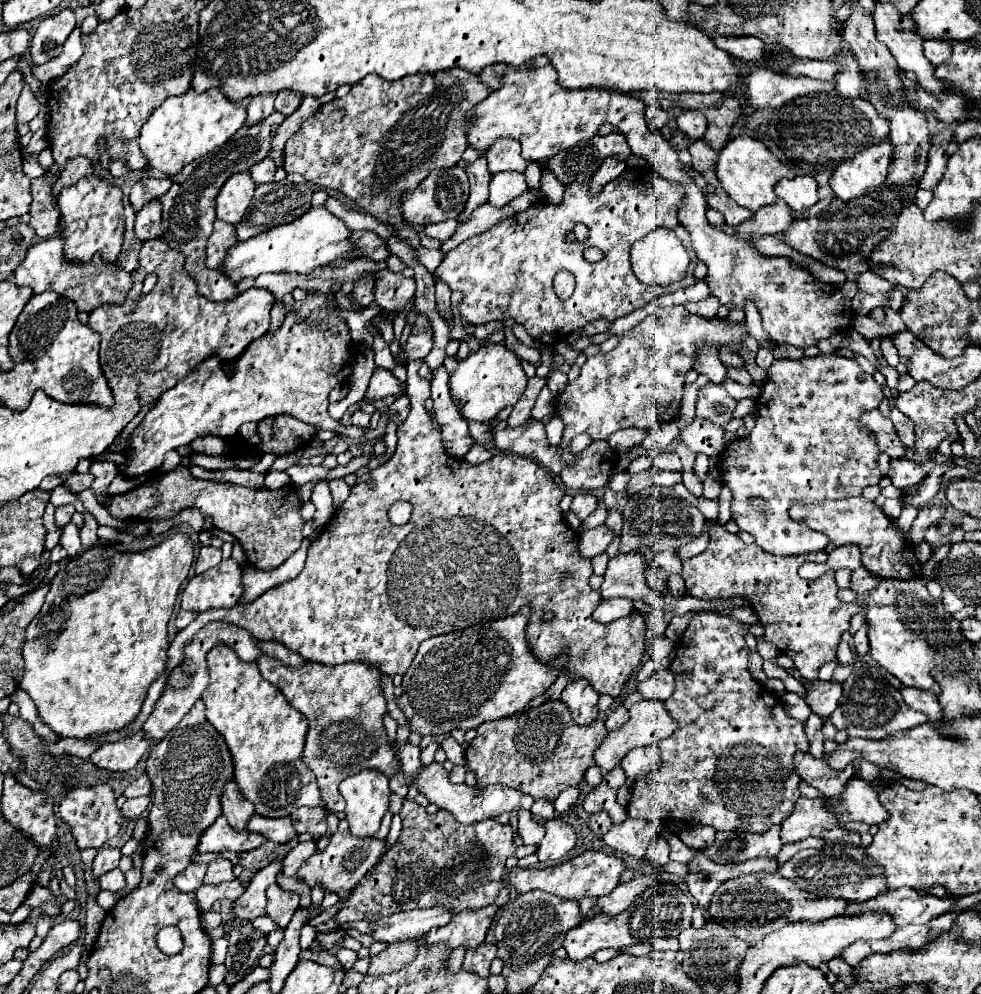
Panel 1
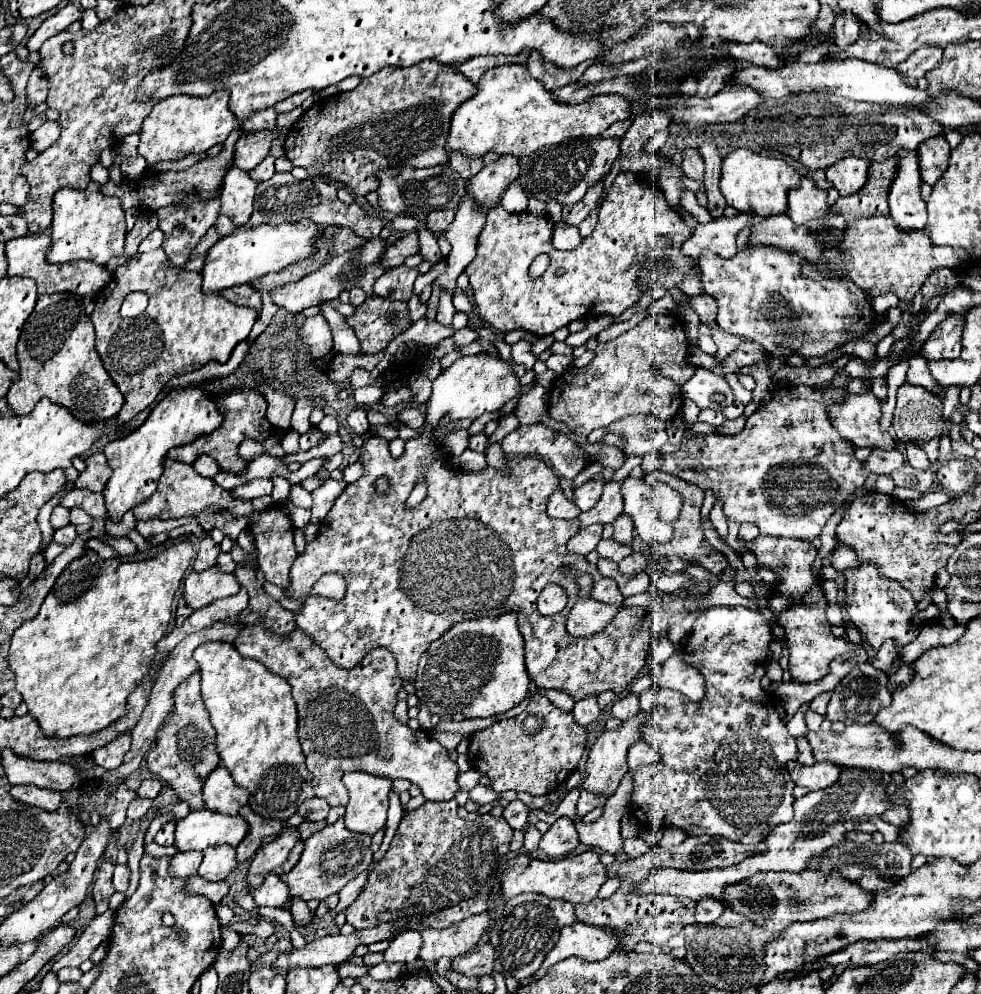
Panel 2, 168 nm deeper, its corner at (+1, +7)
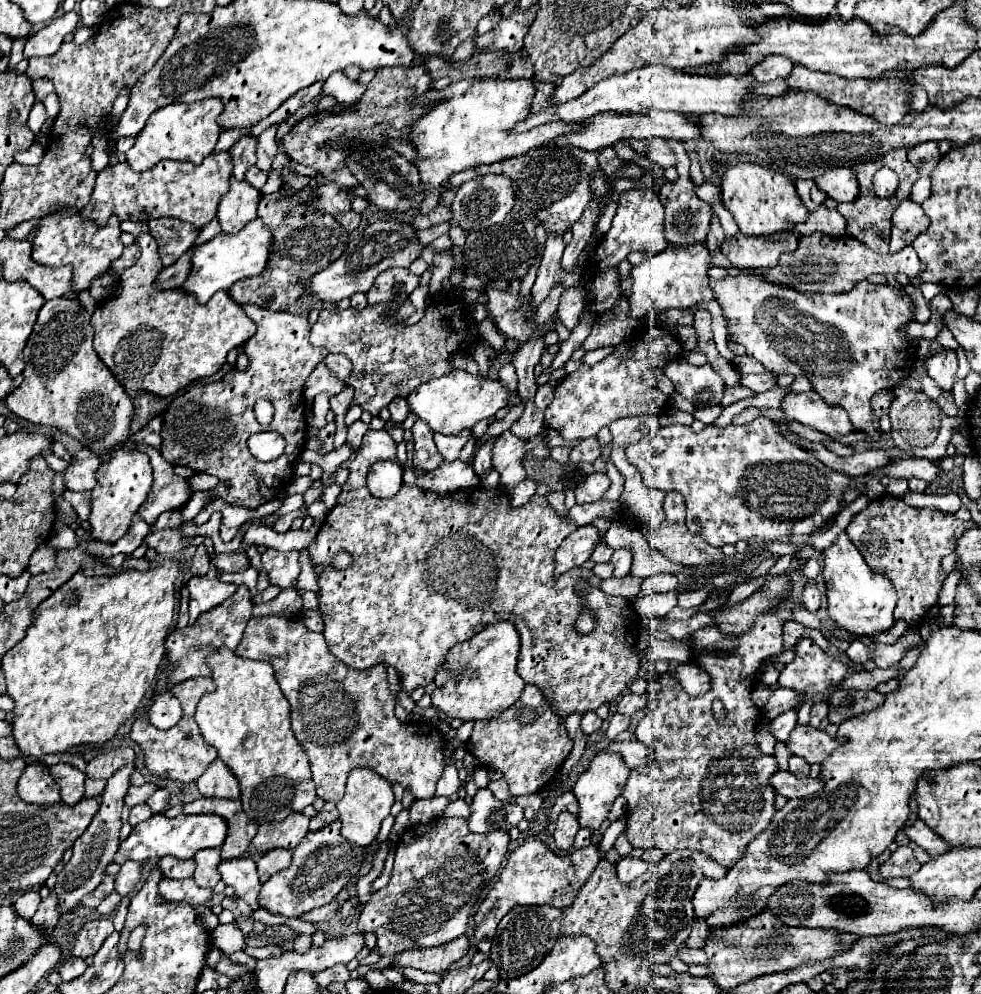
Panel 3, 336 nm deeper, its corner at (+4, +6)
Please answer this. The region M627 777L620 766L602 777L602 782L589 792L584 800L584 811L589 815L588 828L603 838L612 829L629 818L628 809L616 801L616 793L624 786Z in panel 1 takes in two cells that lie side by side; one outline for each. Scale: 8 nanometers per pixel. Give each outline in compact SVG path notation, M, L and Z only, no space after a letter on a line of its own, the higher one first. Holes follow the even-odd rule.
M620 766L602 777L602 782L589 792L584 800L584 811L588 815L606 812L610 815L613 825L619 825L629 818L628 809L616 801L616 793L624 786L627 777Z
M596 812L595 814L589 815L588 818L588 828L598 836L598 838L603 838L605 834L612 829L613 822L610 815L606 812Z

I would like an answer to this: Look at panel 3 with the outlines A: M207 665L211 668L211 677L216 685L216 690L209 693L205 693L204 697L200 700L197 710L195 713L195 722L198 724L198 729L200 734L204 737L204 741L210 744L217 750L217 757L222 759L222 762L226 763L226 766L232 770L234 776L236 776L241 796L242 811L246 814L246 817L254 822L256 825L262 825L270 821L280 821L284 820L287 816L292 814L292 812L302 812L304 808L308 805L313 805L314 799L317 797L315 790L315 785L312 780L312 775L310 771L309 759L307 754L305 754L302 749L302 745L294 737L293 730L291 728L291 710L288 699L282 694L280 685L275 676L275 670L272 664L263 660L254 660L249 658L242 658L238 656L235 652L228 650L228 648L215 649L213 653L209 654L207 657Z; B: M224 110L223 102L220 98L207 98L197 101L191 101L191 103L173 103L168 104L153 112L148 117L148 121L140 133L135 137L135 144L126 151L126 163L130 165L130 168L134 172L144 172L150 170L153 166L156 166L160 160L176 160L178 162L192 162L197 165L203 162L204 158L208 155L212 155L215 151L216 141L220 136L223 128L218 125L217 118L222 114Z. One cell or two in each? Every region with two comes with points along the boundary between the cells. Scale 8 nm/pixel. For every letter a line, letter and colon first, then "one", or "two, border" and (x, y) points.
A: one
B: one

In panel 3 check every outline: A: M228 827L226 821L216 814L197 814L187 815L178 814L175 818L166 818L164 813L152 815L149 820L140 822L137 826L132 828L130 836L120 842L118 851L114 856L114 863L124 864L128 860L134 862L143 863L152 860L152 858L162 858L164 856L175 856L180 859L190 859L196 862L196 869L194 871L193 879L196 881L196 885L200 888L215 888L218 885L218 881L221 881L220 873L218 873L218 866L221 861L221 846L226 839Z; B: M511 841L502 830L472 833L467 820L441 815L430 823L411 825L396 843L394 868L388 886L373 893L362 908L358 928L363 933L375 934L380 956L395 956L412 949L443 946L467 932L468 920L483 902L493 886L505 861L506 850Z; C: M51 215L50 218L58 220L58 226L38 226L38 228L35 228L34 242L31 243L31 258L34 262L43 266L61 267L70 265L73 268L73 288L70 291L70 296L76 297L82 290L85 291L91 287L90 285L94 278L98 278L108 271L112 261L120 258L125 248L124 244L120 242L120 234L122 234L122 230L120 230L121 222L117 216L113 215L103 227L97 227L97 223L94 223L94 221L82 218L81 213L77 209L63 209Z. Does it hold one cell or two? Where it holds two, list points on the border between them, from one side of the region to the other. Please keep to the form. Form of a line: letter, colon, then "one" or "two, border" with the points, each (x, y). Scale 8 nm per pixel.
A: two, border (220, 847), (200, 849), (193, 857)
B: one
C: one

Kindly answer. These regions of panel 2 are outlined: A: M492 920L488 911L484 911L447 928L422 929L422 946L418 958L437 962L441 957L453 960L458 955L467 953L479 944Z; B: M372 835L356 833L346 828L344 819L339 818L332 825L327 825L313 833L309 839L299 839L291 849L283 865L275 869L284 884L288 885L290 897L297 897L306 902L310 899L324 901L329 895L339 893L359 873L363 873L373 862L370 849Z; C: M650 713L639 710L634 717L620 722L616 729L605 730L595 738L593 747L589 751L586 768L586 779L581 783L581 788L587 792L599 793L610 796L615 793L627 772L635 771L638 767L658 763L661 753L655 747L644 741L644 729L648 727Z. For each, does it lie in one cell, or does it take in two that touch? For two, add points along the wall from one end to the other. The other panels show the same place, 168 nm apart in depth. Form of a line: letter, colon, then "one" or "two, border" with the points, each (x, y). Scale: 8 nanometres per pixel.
A: one
B: two, border (306, 840), (298, 861), (287, 872), (279, 875)
C: two, border (643, 740), (637, 740), (627, 750), (626, 764), (630, 770)

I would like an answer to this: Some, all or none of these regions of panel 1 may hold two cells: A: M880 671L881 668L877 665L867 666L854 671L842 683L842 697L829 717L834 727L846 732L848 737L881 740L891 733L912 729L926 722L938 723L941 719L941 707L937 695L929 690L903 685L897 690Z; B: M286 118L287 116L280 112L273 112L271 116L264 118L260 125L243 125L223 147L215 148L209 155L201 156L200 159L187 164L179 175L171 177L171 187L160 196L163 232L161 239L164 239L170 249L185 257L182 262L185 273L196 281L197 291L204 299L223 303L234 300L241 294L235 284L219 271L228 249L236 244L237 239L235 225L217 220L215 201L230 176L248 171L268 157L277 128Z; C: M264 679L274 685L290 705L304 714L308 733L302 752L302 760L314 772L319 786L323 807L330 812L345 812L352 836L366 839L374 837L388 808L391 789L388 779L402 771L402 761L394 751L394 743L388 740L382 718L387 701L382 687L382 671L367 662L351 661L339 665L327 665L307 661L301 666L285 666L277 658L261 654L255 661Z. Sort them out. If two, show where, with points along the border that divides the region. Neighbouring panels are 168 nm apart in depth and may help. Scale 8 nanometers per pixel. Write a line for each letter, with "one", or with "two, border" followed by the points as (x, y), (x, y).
A: two, border (899, 690), (903, 700), (913, 709), (921, 711), (929, 721)
B: two, border (216, 219), (212, 224), (211, 234), (206, 240), (204, 263), (208, 268), (218, 269)
C: two, border (389, 778), (376, 769), (361, 769), (346, 777), (338, 785), (345, 802), (343, 811)

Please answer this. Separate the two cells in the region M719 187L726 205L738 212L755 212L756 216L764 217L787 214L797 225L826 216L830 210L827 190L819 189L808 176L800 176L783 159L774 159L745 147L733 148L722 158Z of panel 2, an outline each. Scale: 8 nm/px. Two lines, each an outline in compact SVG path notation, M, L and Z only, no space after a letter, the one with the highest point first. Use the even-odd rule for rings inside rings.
M745 147L733 148L722 158L719 187L726 205L738 212L755 212L756 216L778 216L788 209L788 191L799 186L802 176L783 159L755 153Z
M802 176L799 186L788 191L786 214L797 225L807 224L816 217L826 216L830 210L828 191L819 189L808 176Z

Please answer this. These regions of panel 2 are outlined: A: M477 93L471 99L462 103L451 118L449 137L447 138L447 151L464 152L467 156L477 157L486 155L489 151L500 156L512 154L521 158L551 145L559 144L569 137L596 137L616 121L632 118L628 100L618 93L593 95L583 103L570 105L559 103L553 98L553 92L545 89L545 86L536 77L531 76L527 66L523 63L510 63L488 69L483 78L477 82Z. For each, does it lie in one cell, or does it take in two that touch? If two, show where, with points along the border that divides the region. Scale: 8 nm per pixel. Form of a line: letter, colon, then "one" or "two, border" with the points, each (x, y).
A: one

